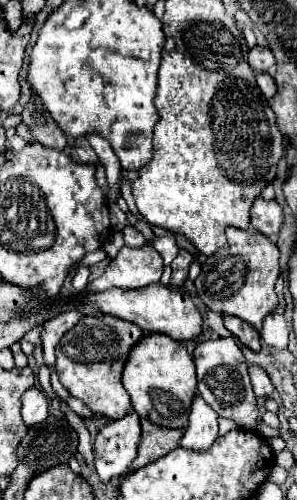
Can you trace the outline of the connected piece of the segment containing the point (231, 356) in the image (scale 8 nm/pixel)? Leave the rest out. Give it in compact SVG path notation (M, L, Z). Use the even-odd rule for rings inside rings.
M219 337L203 341L195 347L193 359L197 365L197 381L199 381L199 393L205 399L209 407L213 407L221 417L233 419L243 429L255 429L257 427L257 407L255 407L255 395L251 389L251 381L247 375L247 361L243 359L243 353L233 337Z

